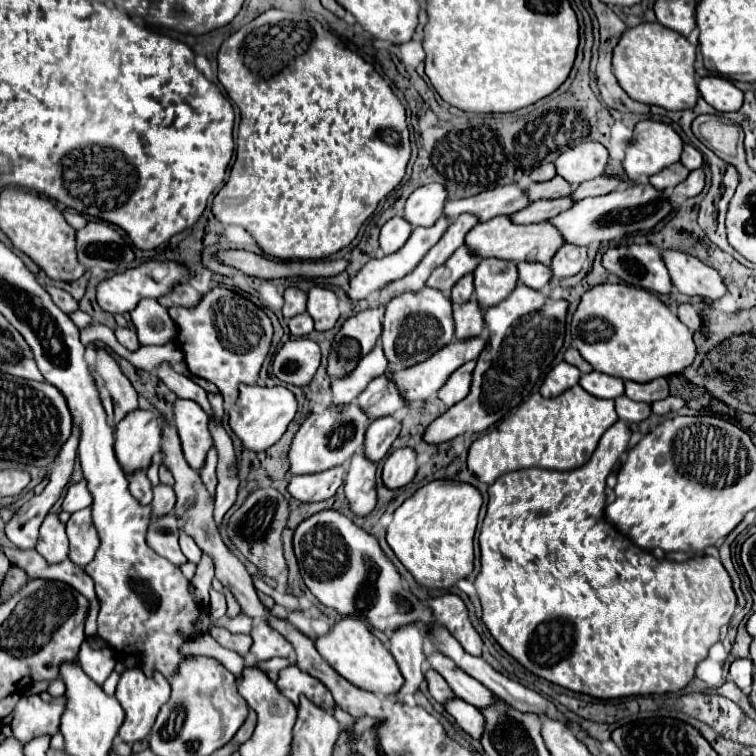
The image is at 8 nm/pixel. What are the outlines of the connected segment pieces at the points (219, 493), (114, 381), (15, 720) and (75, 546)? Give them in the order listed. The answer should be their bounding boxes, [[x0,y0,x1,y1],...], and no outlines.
[[209,393,237,523],[95,347,137,423],[9,695,65,743],[67,509,99,567]]

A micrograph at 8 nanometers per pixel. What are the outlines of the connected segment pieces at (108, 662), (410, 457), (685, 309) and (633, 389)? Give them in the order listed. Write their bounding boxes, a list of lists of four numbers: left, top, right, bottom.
[[79,637,117,685],[383,447,417,489],[677,303,701,331],[625,379,669,403]]

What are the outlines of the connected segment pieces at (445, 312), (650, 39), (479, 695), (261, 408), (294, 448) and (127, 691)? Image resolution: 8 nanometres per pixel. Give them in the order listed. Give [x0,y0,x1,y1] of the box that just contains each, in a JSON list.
[[381,289,455,369],[613,23,699,111],[427,651,493,707],[229,385,297,451],[287,401,369,475],[115,667,171,743]]

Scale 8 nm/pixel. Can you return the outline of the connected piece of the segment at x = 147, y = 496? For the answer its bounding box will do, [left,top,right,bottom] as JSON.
[127,471,153,505]

